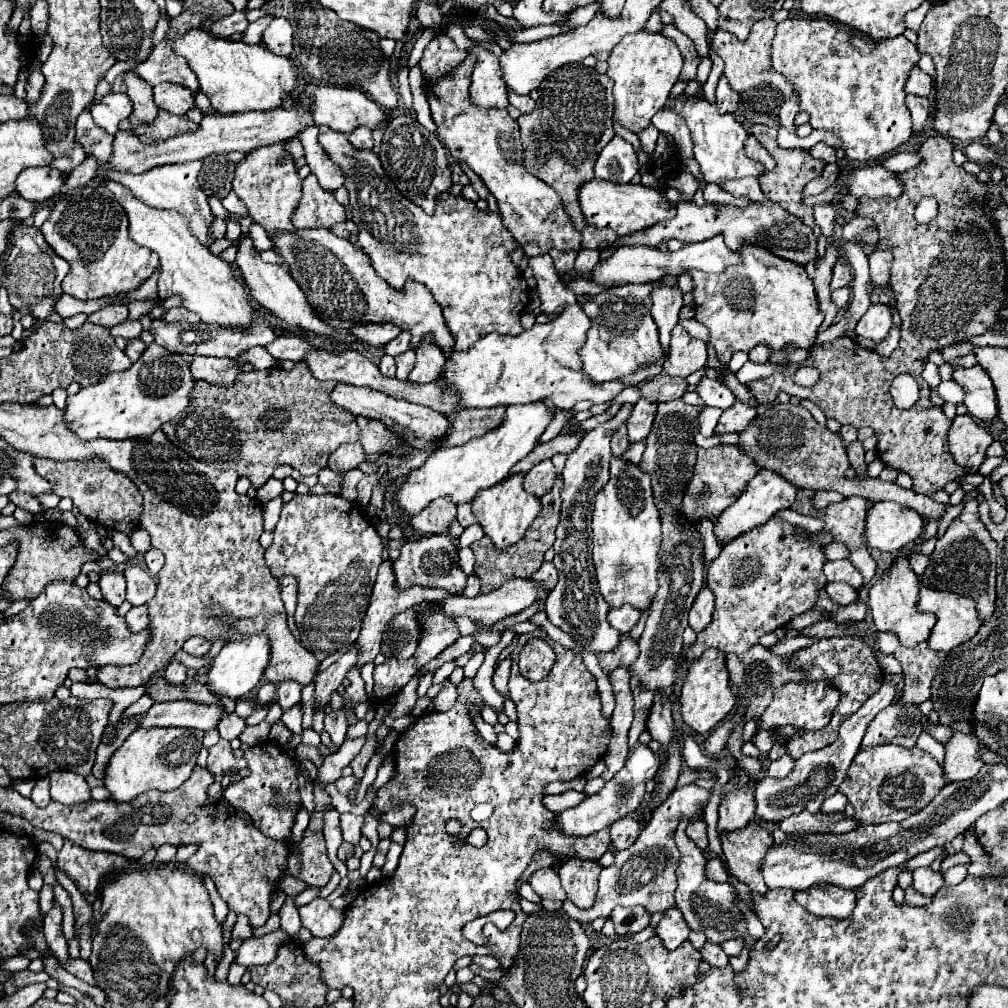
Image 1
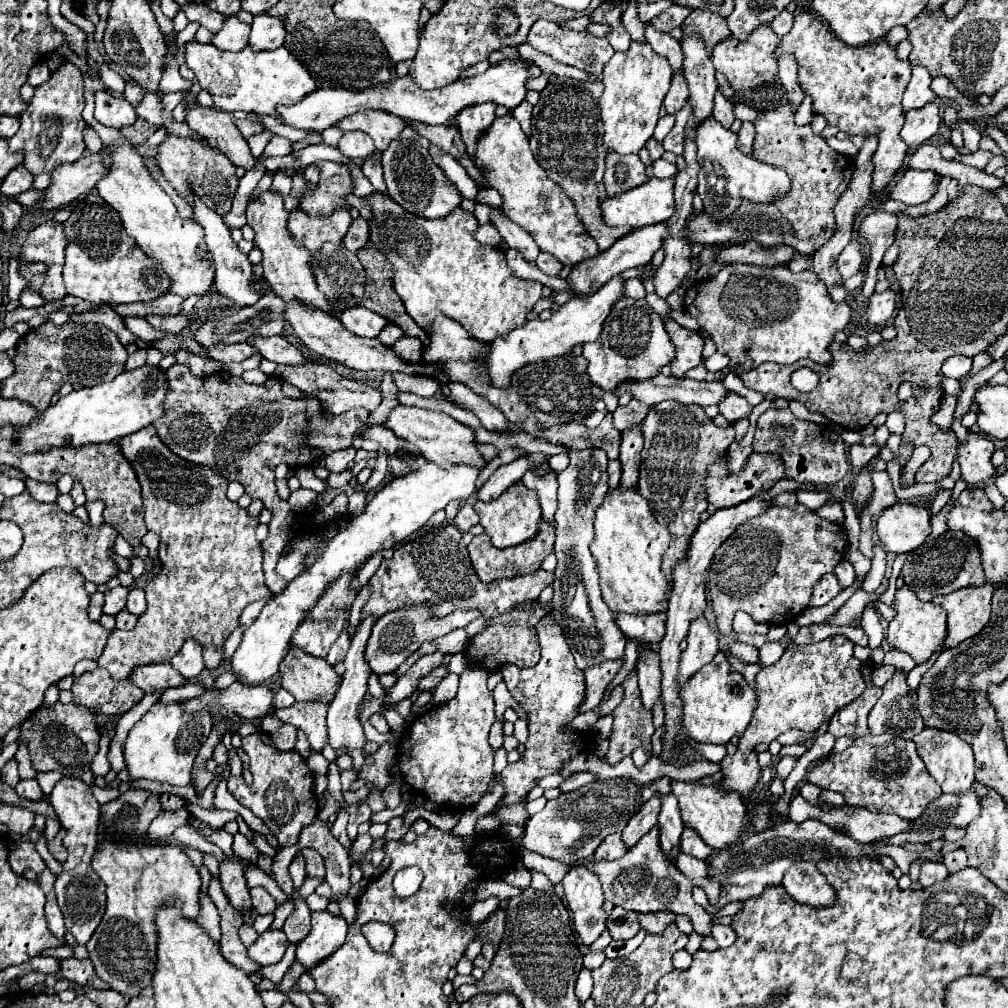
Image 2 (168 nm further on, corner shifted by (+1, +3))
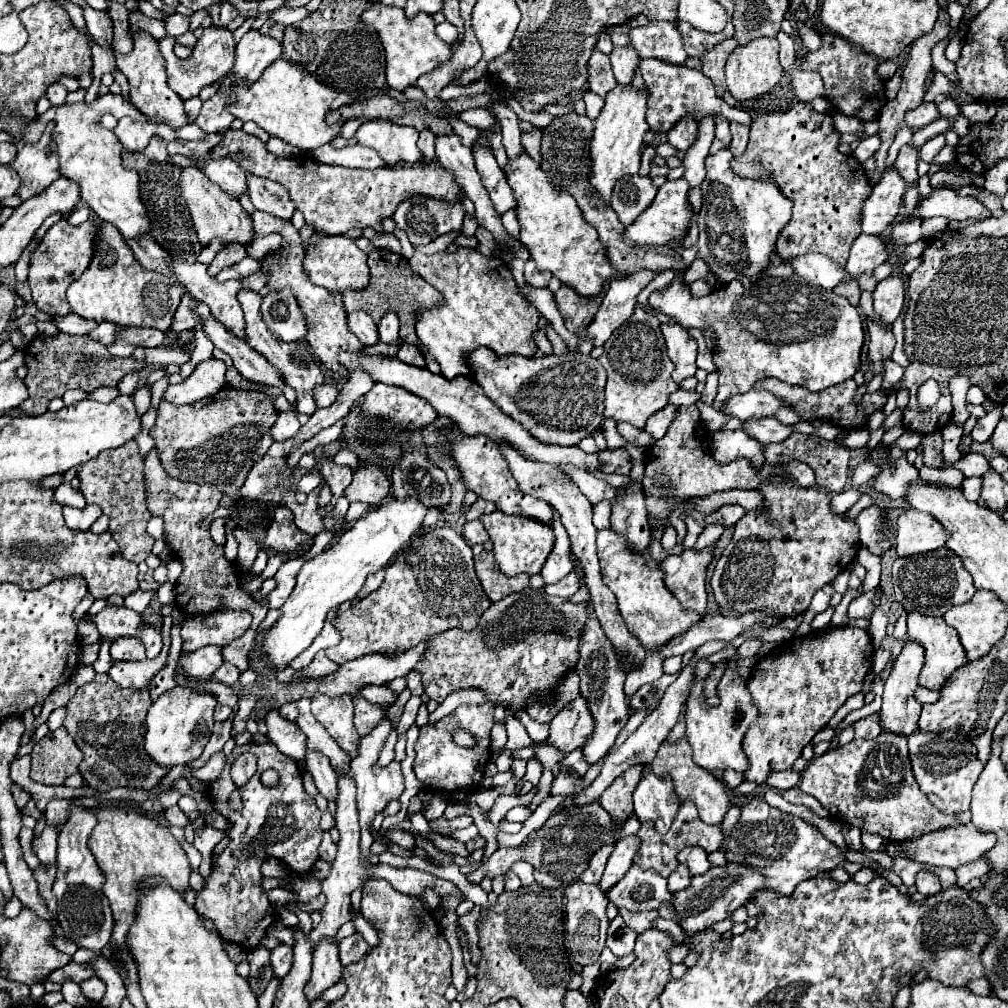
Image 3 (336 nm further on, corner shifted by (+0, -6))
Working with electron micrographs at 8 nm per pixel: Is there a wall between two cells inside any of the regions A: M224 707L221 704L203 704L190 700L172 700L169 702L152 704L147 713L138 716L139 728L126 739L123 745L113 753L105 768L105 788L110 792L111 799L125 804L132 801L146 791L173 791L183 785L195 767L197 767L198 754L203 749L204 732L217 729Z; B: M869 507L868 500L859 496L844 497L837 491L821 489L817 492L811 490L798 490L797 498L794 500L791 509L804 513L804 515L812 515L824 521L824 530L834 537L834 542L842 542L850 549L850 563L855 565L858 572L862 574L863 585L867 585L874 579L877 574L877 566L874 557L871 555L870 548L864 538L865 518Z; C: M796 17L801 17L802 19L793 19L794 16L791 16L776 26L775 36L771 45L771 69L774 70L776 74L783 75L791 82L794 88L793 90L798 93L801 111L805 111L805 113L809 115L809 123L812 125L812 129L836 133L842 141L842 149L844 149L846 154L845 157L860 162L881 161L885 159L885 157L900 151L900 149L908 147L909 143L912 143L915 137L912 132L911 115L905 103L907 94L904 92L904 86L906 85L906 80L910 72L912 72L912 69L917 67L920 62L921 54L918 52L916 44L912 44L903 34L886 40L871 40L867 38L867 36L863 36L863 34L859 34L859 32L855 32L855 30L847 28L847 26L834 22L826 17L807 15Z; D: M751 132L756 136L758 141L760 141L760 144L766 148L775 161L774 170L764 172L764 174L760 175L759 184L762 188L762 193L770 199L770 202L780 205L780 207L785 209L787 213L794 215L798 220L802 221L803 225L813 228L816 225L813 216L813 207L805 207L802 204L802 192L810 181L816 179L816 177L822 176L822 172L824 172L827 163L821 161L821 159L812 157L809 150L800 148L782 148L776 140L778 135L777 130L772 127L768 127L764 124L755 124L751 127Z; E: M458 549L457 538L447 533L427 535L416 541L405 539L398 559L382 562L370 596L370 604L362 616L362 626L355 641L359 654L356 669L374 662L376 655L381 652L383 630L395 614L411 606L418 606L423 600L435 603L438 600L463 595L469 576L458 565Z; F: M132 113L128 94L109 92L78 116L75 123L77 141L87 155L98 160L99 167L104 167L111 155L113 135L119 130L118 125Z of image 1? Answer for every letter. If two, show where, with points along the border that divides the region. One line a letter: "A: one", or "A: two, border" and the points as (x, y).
A: two, border (139, 728), (141, 726), (145, 728), (150, 726), (182, 726), (198, 729), (203, 732)
B: two, border (813, 493), (809, 501), (817, 510), (824, 509), (829, 504), (844, 498)
C: one
D: one
E: two, border (393, 561), (390, 569), (394, 585), (399, 590), (422, 584), (441, 588), (452, 596)
F: two, border (89, 108), (93, 122), (112, 136)

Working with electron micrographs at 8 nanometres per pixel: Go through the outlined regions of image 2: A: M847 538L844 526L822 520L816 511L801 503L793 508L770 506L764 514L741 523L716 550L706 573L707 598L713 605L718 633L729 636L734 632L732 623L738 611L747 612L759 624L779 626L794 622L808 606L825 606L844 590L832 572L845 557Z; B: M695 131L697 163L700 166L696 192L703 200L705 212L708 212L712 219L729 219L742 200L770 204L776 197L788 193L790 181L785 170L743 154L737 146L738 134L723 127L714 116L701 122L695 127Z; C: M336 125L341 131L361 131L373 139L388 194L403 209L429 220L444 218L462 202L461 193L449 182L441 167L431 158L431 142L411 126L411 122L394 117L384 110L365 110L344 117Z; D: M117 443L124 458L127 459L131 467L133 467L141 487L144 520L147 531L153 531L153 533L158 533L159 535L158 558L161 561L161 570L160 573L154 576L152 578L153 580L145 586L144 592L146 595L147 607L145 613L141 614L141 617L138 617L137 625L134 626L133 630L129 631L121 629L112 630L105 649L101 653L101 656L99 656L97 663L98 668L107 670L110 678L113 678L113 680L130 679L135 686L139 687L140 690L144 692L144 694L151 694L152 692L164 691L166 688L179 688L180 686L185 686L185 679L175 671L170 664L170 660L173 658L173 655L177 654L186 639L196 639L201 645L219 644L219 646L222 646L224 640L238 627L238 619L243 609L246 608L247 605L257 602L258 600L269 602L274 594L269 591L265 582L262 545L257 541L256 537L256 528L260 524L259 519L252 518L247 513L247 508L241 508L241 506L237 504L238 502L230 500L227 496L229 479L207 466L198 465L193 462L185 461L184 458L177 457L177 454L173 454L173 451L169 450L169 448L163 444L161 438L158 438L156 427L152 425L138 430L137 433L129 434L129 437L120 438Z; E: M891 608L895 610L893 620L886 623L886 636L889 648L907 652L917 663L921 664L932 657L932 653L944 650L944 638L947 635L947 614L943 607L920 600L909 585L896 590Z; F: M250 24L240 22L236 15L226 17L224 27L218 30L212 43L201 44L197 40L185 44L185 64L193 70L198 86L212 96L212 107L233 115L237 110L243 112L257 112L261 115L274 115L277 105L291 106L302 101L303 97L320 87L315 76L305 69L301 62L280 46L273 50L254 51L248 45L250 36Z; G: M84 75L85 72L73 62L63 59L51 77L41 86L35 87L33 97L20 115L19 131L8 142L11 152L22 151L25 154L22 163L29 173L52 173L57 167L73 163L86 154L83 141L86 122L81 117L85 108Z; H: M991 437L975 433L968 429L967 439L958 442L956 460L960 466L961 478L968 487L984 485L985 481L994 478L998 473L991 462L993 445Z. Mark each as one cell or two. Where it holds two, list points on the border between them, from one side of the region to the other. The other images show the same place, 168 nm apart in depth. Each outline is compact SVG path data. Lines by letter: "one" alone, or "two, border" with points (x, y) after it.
A: two, border (831, 573), (827, 572), (813, 586), (812, 594), (808, 601), (809, 605)
B: one
C: two, border (407, 122), (400, 131), (399, 136), (378, 154)
D: two, border (169, 661), (139, 666), (130, 674), (130, 678)
E: one
F: two, border (212, 43), (219, 49), (231, 51), (238, 51), (247, 45)
G: one
H: one

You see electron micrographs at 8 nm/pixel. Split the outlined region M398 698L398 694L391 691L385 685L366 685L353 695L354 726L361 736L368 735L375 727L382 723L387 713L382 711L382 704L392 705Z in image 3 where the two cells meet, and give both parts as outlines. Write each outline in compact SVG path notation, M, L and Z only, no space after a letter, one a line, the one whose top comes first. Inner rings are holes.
M366 685L366 687L363 687L360 691L357 691L356 695L353 696L364 697L366 701L370 701L375 705L387 703L390 706L394 704L398 698L398 694L385 687L385 685Z
M353 696L352 701L355 712L353 718L355 730L358 730L358 734L361 736L368 735L387 717L387 713L382 711L381 705L366 701L364 697Z

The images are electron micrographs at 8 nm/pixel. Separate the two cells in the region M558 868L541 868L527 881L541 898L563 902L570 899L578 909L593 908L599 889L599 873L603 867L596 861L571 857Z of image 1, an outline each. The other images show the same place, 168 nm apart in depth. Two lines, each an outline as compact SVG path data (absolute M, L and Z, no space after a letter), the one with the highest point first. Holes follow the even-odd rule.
M571 857L562 861L557 869L567 899L578 909L593 908L599 889L599 873L603 867L584 858Z
M541 868L532 873L532 876L527 881L532 889L538 893L541 898L555 899L563 902L567 896L561 884L558 869L556 868Z

